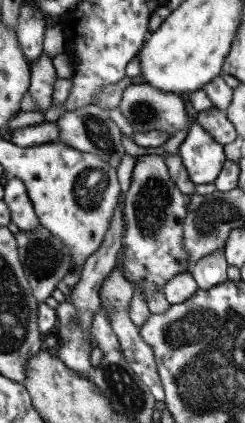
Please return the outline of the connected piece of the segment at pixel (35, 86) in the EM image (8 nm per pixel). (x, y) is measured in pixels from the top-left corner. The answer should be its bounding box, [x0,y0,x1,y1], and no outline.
[28,51,56,114]

